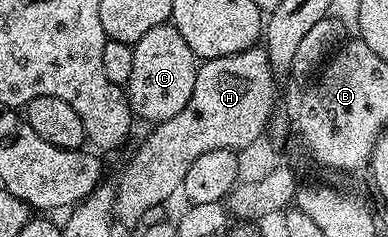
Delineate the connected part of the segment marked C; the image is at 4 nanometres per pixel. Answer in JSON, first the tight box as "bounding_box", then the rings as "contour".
{"bounding_box":[126,22,198,122],"contour":[[[170,22],[162,26],[154,26],[154,30],[142,34],[142,38],[138,38],[138,42],[132,45],[132,53],[134,54],[134,67],[130,73],[126,91],[133,117],[140,119],[141,116],[144,120],[152,120],[151,122],[174,118],[174,114],[178,114],[178,110],[182,110],[186,102],[190,102],[198,67],[198,57],[190,50],[190,46],[186,46],[186,38],[182,38],[182,34],[178,34],[178,30]]]}

